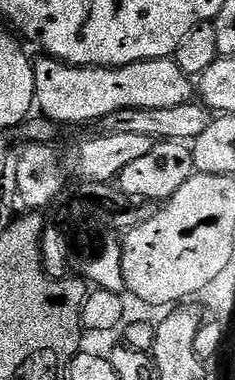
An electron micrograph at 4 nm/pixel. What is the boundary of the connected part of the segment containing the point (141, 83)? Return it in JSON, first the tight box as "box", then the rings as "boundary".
{"box":[33,55,194,125],"boundary":[[[48,55],[33,61],[35,75],[36,108],[40,116],[54,123],[83,125],[87,121],[99,123],[111,111],[123,107],[179,107],[194,96],[191,78],[180,69],[176,60],[164,57],[124,65],[118,69],[98,69],[84,65],[68,65]]]}

